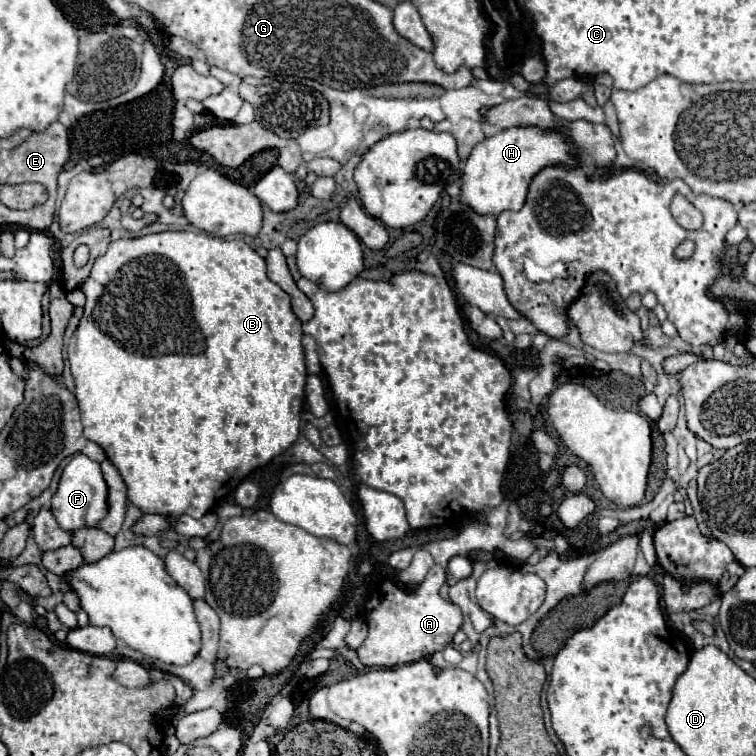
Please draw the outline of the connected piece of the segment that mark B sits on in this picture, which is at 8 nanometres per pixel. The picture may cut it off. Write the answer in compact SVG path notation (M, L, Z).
M161 232L141 238L115 240L109 250L95 260L91 276L81 290L87 296L87 304L69 346L69 362L75 378L75 396L81 408L83 436L105 450L107 458L125 480L127 498L141 512L161 512L163 516L169 516L171 522L181 514L201 518L225 496L235 492L247 474L269 464L297 440L307 380L301 346L303 330L299 318L291 310L289 294L267 278L265 260L249 244L237 238L225 240L205 232Z

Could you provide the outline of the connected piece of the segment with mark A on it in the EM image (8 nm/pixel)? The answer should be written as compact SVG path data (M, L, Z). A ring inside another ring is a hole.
M435 564L425 580L419 584L417 592L409 592L393 582L383 584L383 592L375 592L367 604L367 626L369 636L359 648L359 658L365 666L391 668L397 664L407 664L431 656L451 644L455 632L463 624L463 614L457 604L443 600L439 588L445 582L445 568Z

